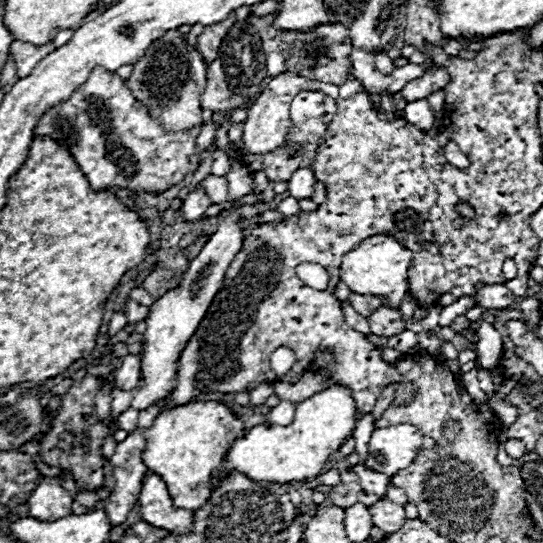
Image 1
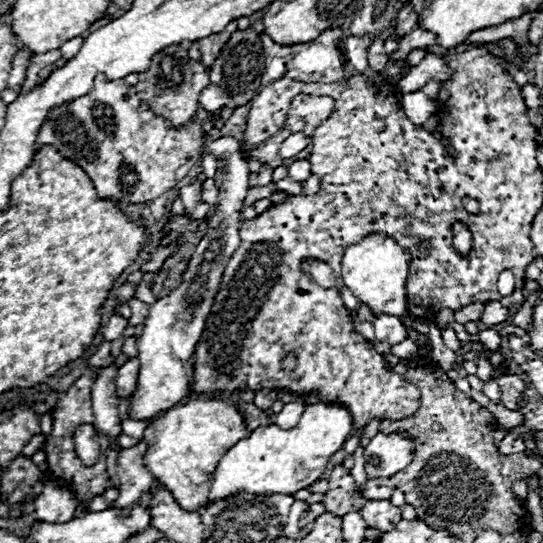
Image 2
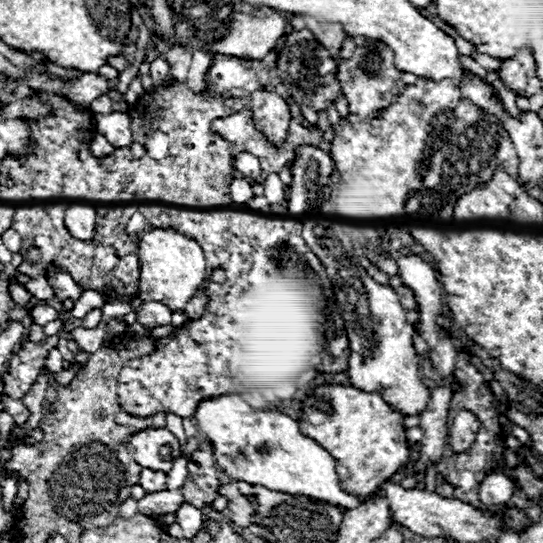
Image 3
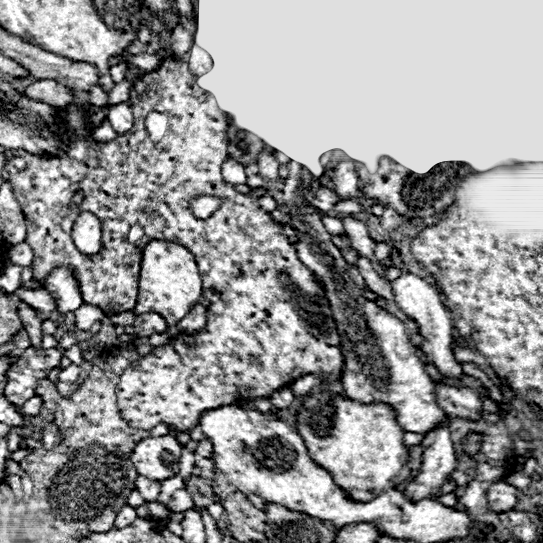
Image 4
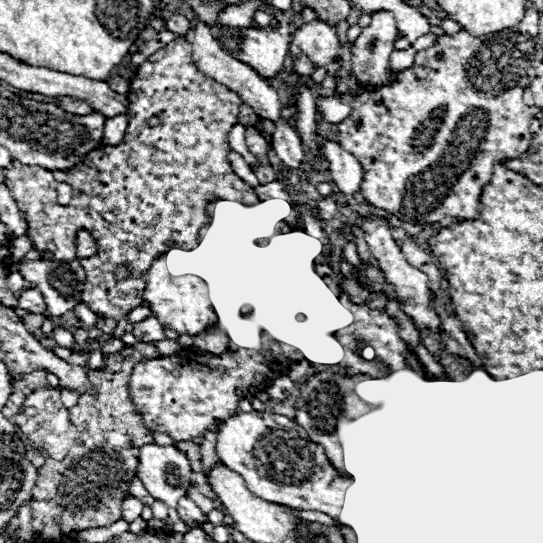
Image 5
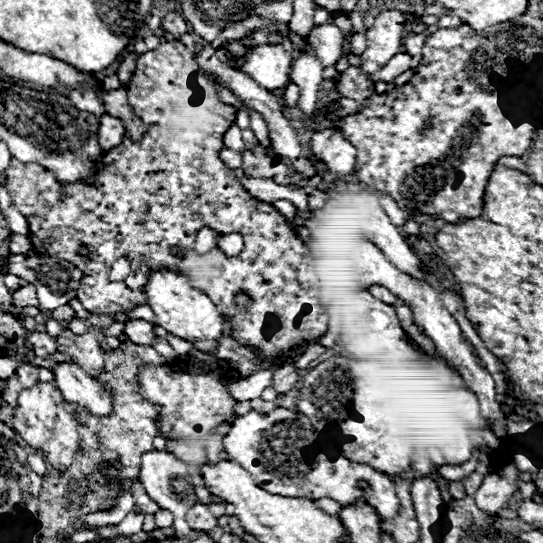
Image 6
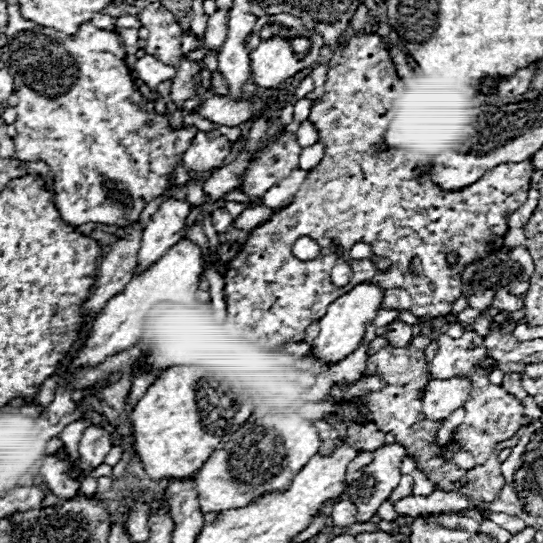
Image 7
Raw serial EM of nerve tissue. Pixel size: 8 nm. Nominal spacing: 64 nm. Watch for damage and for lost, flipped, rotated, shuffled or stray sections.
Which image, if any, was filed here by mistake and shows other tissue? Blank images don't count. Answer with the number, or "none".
none

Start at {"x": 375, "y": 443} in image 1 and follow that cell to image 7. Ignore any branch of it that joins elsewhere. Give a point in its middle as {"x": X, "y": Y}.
{"x": 375, "y": 481}

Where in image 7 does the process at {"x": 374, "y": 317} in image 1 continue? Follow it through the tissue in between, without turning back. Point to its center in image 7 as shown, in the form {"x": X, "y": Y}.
{"x": 399, "y": 335}

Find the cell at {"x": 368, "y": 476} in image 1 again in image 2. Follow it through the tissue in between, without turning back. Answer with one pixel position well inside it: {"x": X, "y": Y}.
{"x": 380, "y": 487}

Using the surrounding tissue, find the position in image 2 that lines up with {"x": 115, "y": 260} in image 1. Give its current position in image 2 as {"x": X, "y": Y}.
{"x": 117, "y": 259}

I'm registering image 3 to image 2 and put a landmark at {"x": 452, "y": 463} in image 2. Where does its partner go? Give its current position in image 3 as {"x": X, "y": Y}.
{"x": 87, "y": 456}

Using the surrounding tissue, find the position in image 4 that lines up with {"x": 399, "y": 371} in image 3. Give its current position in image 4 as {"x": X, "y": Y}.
{"x": 402, "y": 389}

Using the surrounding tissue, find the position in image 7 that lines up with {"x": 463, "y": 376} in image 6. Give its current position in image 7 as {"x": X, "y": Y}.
{"x": 88, "y": 380}

